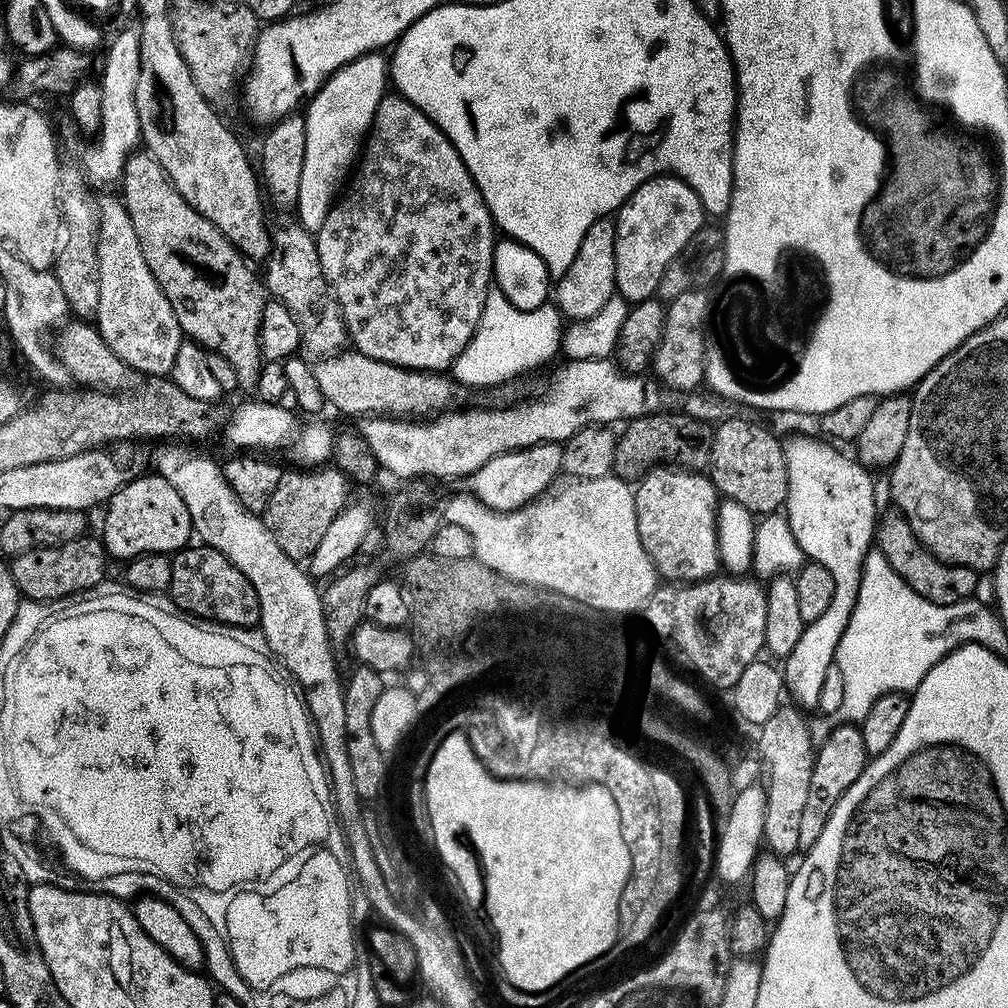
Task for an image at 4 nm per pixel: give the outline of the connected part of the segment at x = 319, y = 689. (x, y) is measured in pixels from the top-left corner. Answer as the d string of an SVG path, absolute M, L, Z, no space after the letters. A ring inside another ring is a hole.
M162 444L153 456L150 456L154 460L154 464L157 468L157 475L163 477L164 480L170 482L174 486L174 490L178 491L179 496L182 498L183 502L186 504L191 516L191 524L193 528L193 533L197 536L199 540L205 547L210 547L212 549L218 550L220 553L224 554L226 558L230 559L230 562L237 566L238 570L241 570L242 574L246 575L246 578L250 579L250 584L254 586L255 593L258 594L259 608L260 608L260 622L259 628L267 640L268 649L274 655L274 653L282 660L283 664L286 666L287 670L305 687L304 688L304 700L305 707L313 723L313 727L317 737L317 743L320 749L321 757L323 758L326 770L329 774L329 781L332 782L336 779L336 764L340 764L340 760L344 760L344 764L350 764L349 752L348 752L348 733L350 731L348 727L348 719L346 718L345 710L345 698L343 694L344 684L342 678L340 680L338 676L338 670L336 668L336 662L334 660L334 651L331 640L328 636L328 631L326 630L325 624L325 614L324 614L324 601L319 590L316 588L313 582L300 570L301 565L297 561L292 560L282 549L278 546L278 542L275 541L274 536L270 534L270 530L266 527L263 517L255 512L249 511L248 508L242 506L237 495L234 494L232 489L230 489L229 484L225 480L223 467L217 462L217 464L210 458L206 458L202 454L198 454L192 450L182 448L180 446L166 446L170 444Z

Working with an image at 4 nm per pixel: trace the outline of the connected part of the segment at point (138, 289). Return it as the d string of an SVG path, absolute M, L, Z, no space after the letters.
M112 196L98 204L98 223L96 226L96 253L98 254L98 310L94 317L95 327L100 329L102 338L122 362L126 362L137 374L145 377L167 377L174 366L174 358L178 355L178 346L182 343L182 333L178 318L170 306L170 302L162 294L154 274L150 274L150 266L146 266L146 258L142 258L142 246L138 246L138 234L134 234L134 222L130 222L130 214L123 203Z

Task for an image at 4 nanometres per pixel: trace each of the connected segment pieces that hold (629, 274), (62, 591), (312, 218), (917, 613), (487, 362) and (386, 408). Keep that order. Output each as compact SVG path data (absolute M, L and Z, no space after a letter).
M665 174L638 186L615 213L614 221L615 291L633 306L651 300L659 293L666 266L670 266L696 233L705 227L706 213L698 194L694 194L685 180Z
M91 534L80 536L65 544L45 548L31 548L11 557L12 577L21 597L25 600L51 601L64 599L67 595L87 593L87 588L99 589L106 579L104 573L106 553L103 543Z
M379 51L370 52L337 68L324 81L319 92L307 101L308 112L304 116L306 150L295 211L300 212L298 223L313 234L322 230L328 212L332 209L371 129L376 107L386 94L390 64L385 57L383 60L380 56L383 55Z
M878 550L869 551L864 561L864 573L860 575L860 589L854 610L848 619L846 630L838 642L834 667L842 670L842 706L839 715L848 722L861 722L870 714L871 707L888 693L912 694L926 678L926 674L944 656L949 656L964 644L981 644L995 649L996 628L1001 627L1000 617L977 598L959 600L953 604L935 604L919 596L911 583L897 574L890 562Z
M489 291L476 331L477 348L474 351L484 361L484 390L519 372L528 372L546 363L555 352L559 353L562 348L560 320L562 313L555 303L545 302L541 308L523 312L521 308L514 307L500 291Z
M341 350L331 356L317 359L314 367L327 403L331 407L333 404L338 411L345 412L348 416L371 418L385 415L389 418L428 418L445 411L451 405L448 403L452 400L453 381L447 375L438 372L419 372L413 368L399 368L390 362L375 360L355 350Z

